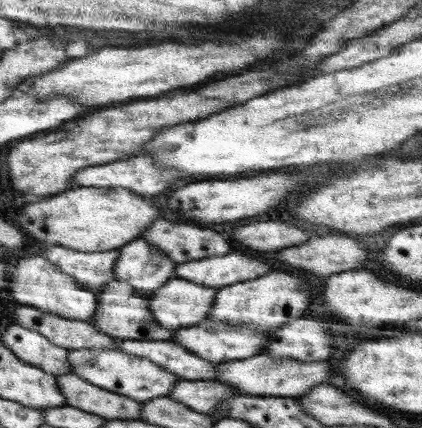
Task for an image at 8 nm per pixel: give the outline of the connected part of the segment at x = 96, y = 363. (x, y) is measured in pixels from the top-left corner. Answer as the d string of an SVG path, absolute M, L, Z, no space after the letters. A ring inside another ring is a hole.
M67 349L67 352L68 363L73 374L84 377L91 384L100 385L101 388L143 402L169 396L176 384L183 379L147 357L133 356L117 349Z

